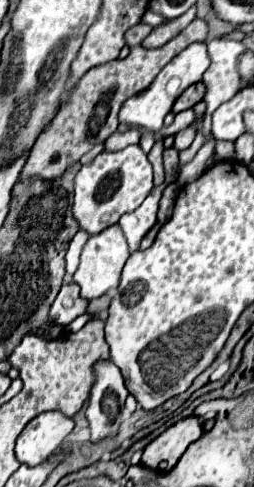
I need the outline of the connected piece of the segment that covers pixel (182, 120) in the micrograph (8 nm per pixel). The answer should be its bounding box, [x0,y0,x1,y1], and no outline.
[159,109,195,137]

